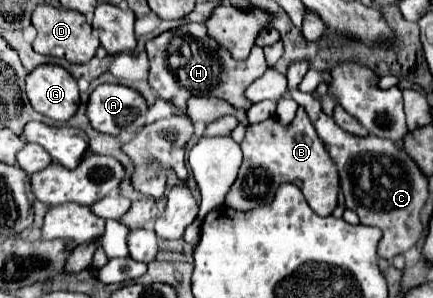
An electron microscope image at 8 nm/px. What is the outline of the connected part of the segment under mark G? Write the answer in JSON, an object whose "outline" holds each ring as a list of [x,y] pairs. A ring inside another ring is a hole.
{"outline":[[[40,65],[26,77],[32,107],[54,121],[68,121],[80,105],[76,79],[60,65]]]}

